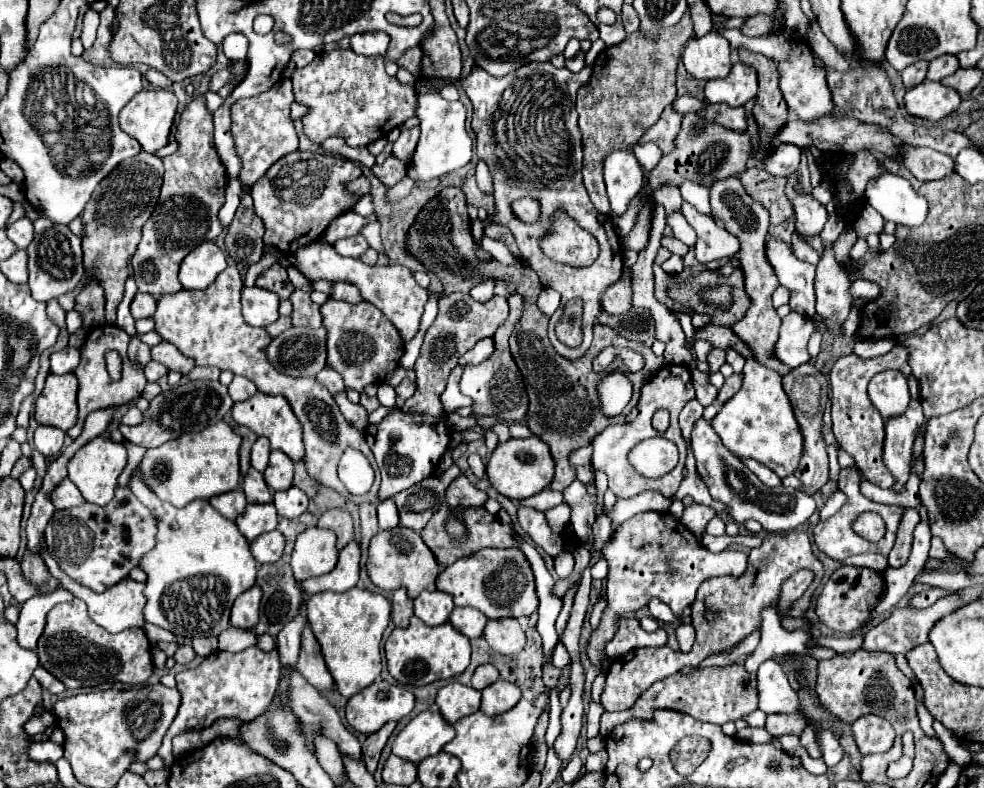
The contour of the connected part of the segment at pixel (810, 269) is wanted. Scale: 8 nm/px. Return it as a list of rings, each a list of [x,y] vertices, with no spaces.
[[[781,238],[767,240],[765,256],[767,256],[767,262],[775,270],[779,284],[791,290],[791,300],[789,300],[791,310],[801,312],[807,318],[813,318],[815,316],[815,308],[813,308],[815,266],[799,260]]]

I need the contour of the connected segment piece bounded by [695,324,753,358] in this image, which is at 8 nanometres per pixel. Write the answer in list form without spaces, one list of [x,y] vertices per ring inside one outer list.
[[[709,324],[709,328],[705,328],[705,332],[695,332],[695,340],[709,340],[713,342],[717,348],[733,348],[737,350],[743,358],[753,358],[753,350],[743,342],[739,340],[731,328],[725,328],[725,326],[715,326],[715,324]]]

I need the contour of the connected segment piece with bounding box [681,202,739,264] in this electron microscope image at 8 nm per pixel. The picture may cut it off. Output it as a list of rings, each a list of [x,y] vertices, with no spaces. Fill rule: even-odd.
[[[683,202],[681,212],[687,218],[687,222],[695,228],[697,234],[697,241],[694,246],[695,258],[701,264],[707,264],[711,260],[729,258],[729,256],[735,256],[739,252],[737,236],[729,234],[713,218],[699,214],[689,202]]]

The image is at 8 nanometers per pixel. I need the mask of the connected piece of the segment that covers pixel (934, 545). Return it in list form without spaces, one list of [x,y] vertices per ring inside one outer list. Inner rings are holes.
[[[933,536],[931,539],[931,548],[929,550],[929,556],[937,559],[943,559],[952,554],[946,551],[945,546],[941,538]]]

